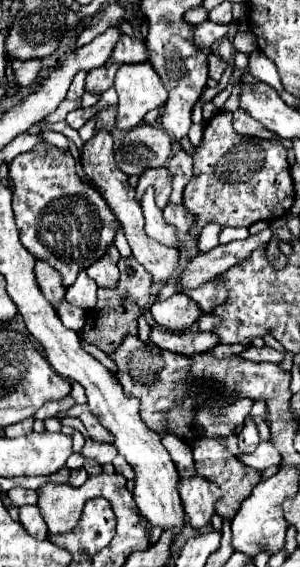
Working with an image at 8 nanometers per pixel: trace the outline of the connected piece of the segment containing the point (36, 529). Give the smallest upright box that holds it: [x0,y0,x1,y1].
[20,505,48,541]

